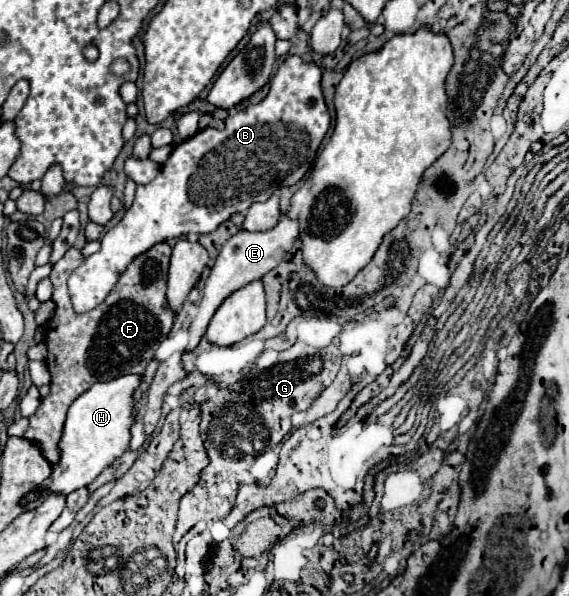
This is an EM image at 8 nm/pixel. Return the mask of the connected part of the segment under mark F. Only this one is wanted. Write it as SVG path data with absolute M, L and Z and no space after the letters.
M157 243L143 255L135 257L127 271L119 277L109 297L89 313L77 315L69 301L67 277L83 263L83 259L81 251L71 247L63 259L55 263L49 275L53 283L51 299L57 303L57 311L45 329L45 343L49 349L45 363L51 373L51 391L41 401L37 413L29 417L29 429L25 431L25 439L41 443L43 455L49 463L57 463L59 459L59 431L63 429L69 405L97 381L111 381L125 373L143 371L139 365L153 359L155 349L169 335L175 317L165 299L167 269L171 259L169 243Z

